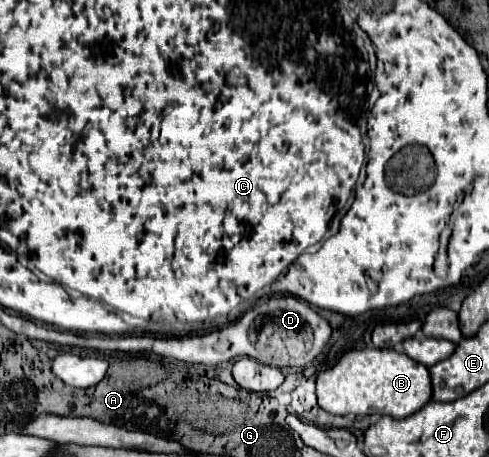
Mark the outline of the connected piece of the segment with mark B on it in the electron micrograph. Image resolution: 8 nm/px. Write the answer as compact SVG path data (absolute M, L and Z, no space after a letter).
M362 348L344 352L332 368L320 372L316 394L320 408L330 414L388 414L392 418L408 418L430 402L432 386L428 368L406 354L391 348Z

